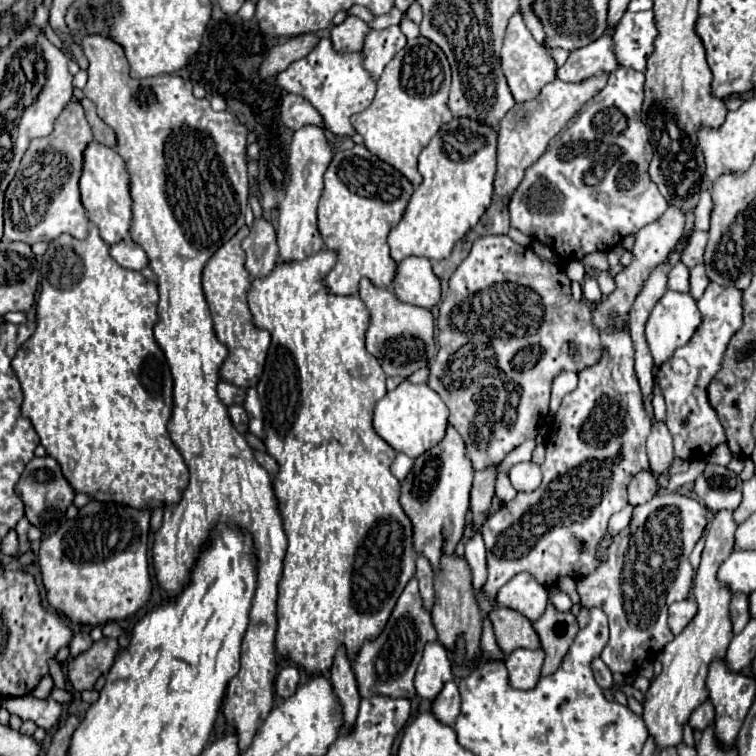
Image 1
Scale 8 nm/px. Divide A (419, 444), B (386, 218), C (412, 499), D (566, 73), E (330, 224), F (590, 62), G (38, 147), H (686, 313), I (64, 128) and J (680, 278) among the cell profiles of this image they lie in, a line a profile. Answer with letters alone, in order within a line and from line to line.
A
B E
C
D F
G I
H
J

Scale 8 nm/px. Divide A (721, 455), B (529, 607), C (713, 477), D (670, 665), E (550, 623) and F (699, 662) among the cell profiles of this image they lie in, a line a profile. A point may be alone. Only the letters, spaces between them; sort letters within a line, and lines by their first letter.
A
B
C
D F
E

